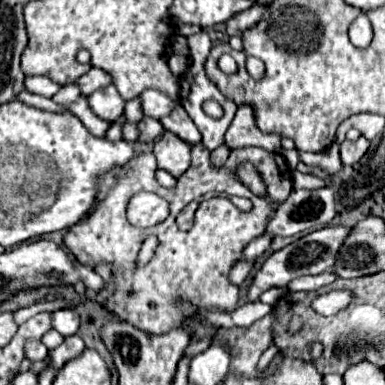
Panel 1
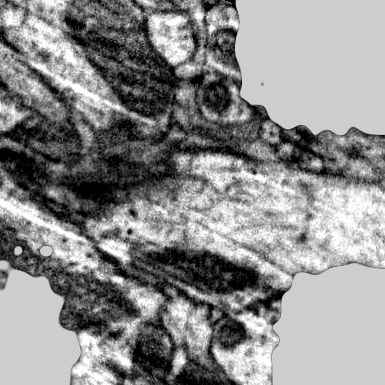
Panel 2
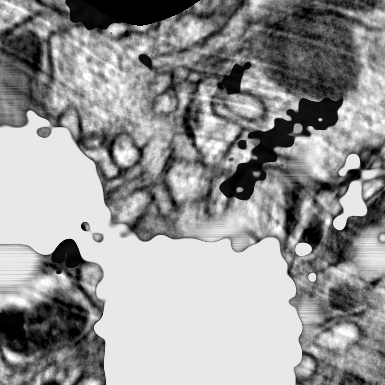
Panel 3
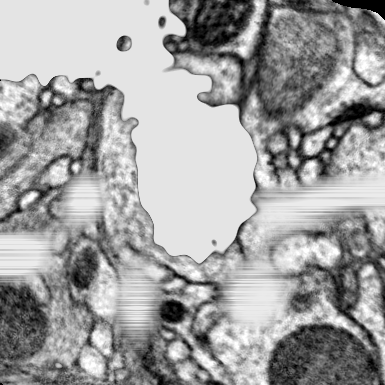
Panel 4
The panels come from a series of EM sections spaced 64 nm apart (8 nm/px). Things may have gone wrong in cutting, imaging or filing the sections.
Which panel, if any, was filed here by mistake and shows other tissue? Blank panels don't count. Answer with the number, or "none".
2

